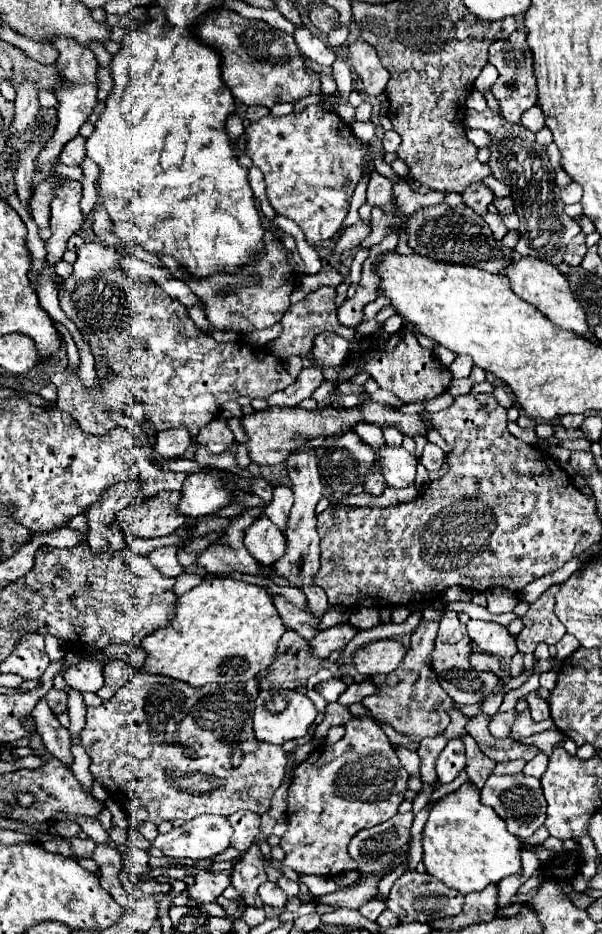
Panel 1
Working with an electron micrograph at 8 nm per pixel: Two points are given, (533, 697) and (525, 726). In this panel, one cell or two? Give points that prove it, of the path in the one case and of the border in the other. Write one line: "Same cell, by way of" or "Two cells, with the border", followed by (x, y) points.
Two cells, with the border (528, 709), (530, 710), (532, 719), (534, 721), (543, 721), (550, 717)

